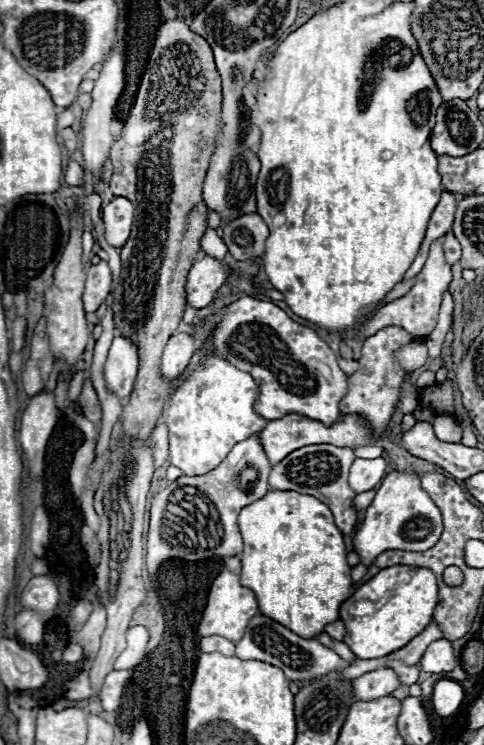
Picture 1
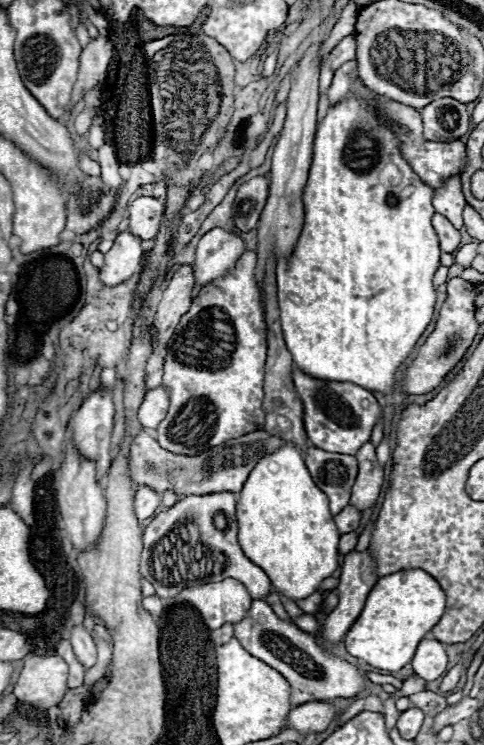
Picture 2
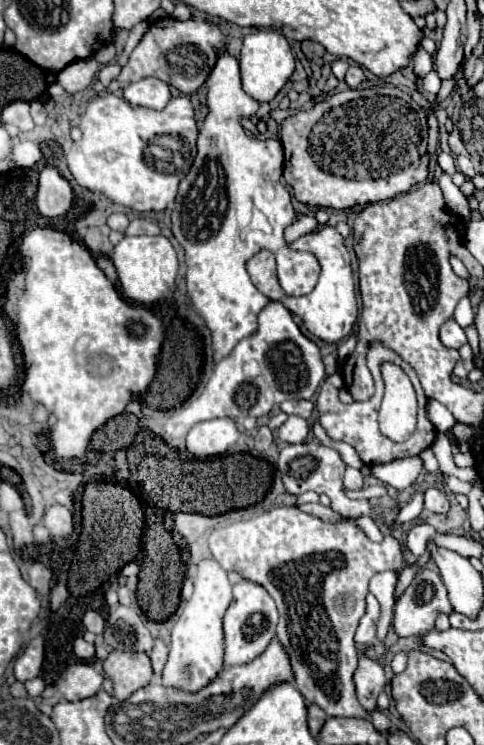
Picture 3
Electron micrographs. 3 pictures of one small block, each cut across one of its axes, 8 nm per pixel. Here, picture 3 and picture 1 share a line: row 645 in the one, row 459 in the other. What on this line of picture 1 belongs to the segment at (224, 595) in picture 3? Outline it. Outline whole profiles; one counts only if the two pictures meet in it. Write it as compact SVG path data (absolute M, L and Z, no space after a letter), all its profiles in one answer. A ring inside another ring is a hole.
M210 356L204 360L204 366L194 370L186 382L178 390L172 392L170 406L166 410L166 424L170 430L170 462L172 466L180 468L186 476L200 476L210 470L214 470L230 452L230 448L236 442L246 440L246 436L252 436L254 432L260 432L266 428L268 420L262 420L254 412L254 396L258 392L256 382L250 374L234 368L222 358Z

